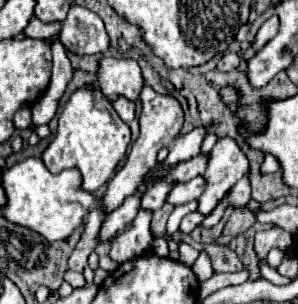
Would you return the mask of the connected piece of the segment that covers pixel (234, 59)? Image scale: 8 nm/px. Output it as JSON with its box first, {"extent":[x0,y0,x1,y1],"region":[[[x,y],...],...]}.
{"extent":[217,54,241,72],"region":[[[225,54],[225,56],[217,62],[217,70],[221,70],[221,72],[231,72],[231,70],[235,70],[235,68],[239,66],[239,62],[241,62],[241,58],[239,58],[237,54]]]}

